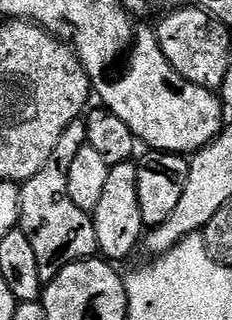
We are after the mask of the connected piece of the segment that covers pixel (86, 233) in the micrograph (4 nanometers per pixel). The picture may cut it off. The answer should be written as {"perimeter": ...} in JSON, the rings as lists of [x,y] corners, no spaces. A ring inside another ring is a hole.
{"perimeter":[[[82,119],[73,121],[61,134],[53,154],[49,154],[49,162],[33,174],[33,178],[22,181],[19,189],[20,216],[18,228],[33,245],[33,254],[37,257],[37,270],[41,270],[44,282],[55,280],[65,266],[75,264],[79,260],[92,259],[99,252],[97,230],[92,213],[81,210],[77,202],[73,202],[69,170],[73,166],[73,157],[77,150],[87,145],[87,126]]]}

